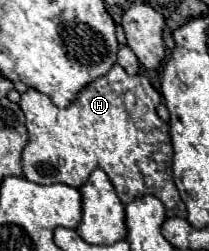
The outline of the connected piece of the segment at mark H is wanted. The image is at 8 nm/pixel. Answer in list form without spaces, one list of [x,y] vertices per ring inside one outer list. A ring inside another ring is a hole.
[[[113,65],[111,71],[97,81],[89,83],[79,97],[65,109],[59,109],[51,103],[51,99],[37,89],[29,89],[21,95],[21,109],[27,119],[29,143],[23,149],[23,175],[41,185],[65,183],[71,187],[83,187],[93,169],[103,169],[111,179],[119,199],[127,205],[143,195],[155,195],[165,205],[167,217],[187,217],[185,203],[179,197],[179,191],[173,183],[171,171],[171,137],[167,133],[167,123],[159,119],[157,105],[161,103],[161,95],[153,89],[145,75],[127,75],[121,65]]]

